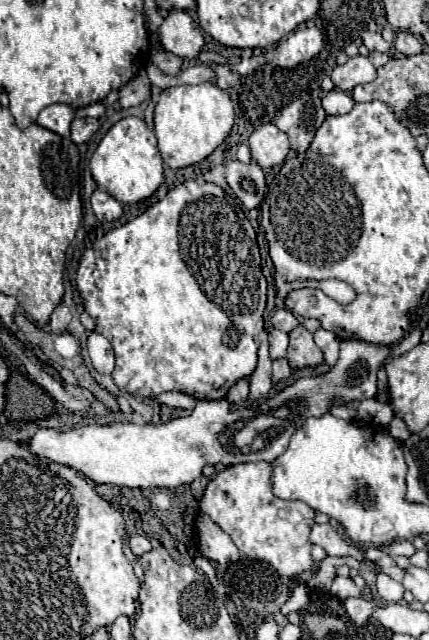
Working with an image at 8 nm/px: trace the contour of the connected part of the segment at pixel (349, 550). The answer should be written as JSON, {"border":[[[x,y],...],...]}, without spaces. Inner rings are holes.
{"border":[[[324,523],[324,525],[314,525],[312,527],[312,533],[310,533],[310,541],[324,547],[324,551],[328,555],[352,555],[356,559],[362,559],[362,551],[356,549],[354,545],[346,543],[340,535],[338,529],[334,529],[330,523]]]}

